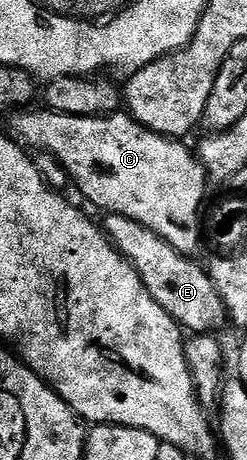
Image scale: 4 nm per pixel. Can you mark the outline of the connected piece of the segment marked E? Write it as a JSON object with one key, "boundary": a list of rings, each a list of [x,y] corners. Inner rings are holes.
{"boundary":[[[113,214],[105,219],[108,220],[102,223],[104,234],[136,270],[138,277],[142,277],[150,297],[170,313],[174,322],[188,333],[219,332],[219,327],[226,323],[224,302],[207,270],[203,266],[200,268],[195,258],[178,253],[169,243],[162,241],[158,233],[146,229],[146,225],[138,221]]]}

